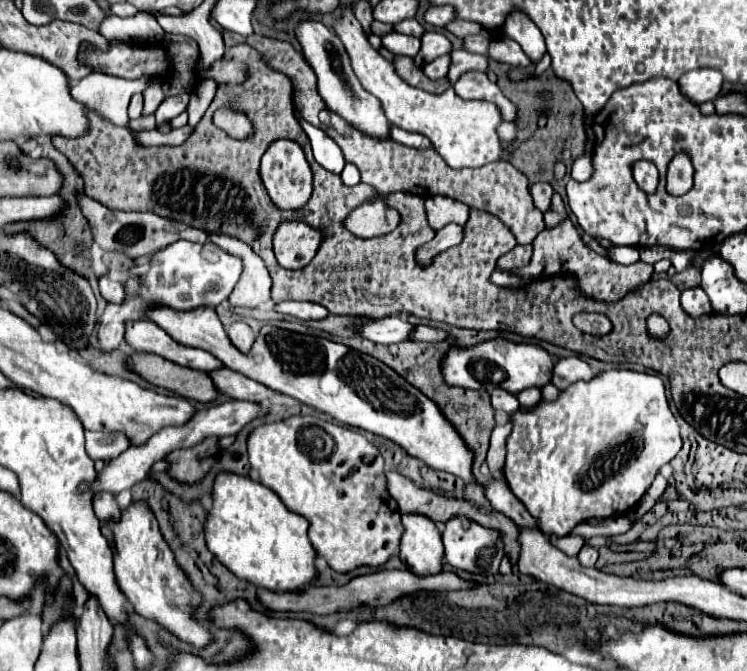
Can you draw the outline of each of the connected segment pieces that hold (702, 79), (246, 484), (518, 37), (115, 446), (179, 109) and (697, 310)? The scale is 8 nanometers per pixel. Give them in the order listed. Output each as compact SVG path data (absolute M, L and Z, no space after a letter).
M698 68L678 80L682 92L696 104L714 100L722 90L722 74L714 68Z
M218 474L212 494L212 512L206 520L206 542L210 552L238 578L272 592L300 592L314 582L316 550L308 540L310 522L290 512L280 496L236 474Z
M514 12L514 16L508 16L506 18L506 24L504 24L504 34L512 40L516 40L524 54L534 62L538 64L544 54L546 54L546 44L544 44L544 36L542 32L538 30L538 26L534 22L530 22L528 16L522 16L522 12Z
M84 432L86 436L86 452L94 458L94 460L112 460L116 456L120 456L130 442L126 442L126 436L118 436L114 432Z
M189 95L166 97L155 112L156 126L171 121L179 114L184 112L189 104Z
M689 288L681 292L680 303L682 308L686 310L686 314L690 316L702 316L710 312L710 304L706 300L706 294L702 292L702 288Z

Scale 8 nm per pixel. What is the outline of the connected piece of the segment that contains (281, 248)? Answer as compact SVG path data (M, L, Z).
M284 220L274 234L274 254L282 268L298 270L314 258L322 234L300 220Z

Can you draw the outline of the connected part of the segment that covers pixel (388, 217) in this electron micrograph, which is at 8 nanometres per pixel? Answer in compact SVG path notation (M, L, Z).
M378 198L358 206L342 224L356 236L380 236L392 232L398 226L398 212L386 208Z

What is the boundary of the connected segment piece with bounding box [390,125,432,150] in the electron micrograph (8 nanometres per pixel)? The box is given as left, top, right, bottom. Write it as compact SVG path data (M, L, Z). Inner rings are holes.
M390 125L390 136L394 141L408 147L421 150L432 147L430 140L426 136L402 130L394 125Z

